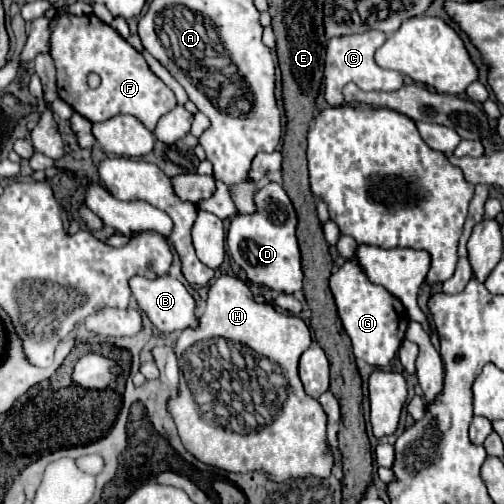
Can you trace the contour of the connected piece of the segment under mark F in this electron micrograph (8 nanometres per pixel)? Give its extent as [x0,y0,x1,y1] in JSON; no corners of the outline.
[50,14,176,132]

